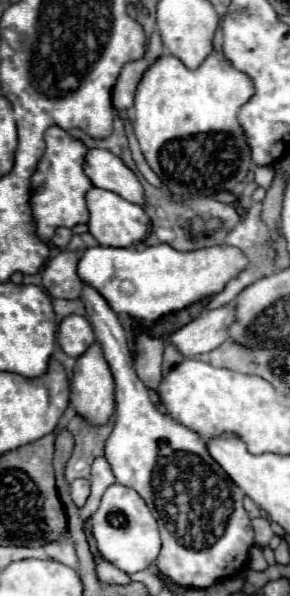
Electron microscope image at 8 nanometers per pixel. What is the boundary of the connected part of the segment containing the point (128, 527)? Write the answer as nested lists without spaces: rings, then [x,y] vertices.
[[[113,483],[101,499],[99,509],[91,515],[93,537],[97,541],[97,549],[123,573],[137,573],[149,567],[161,549],[161,539],[157,531],[157,521],[153,519],[147,503],[133,491],[131,487]]]

